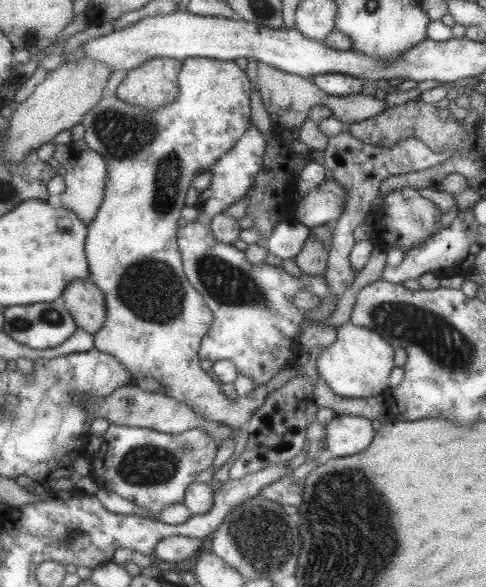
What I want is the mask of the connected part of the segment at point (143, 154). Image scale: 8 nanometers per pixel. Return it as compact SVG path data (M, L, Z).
M192 57L183 61L180 71L177 75L178 94L176 98L170 102L166 107L160 107L155 111L147 111L141 109L135 105L128 104L116 96L112 97L109 94L103 94L98 102L90 109L84 116L81 125L84 128L82 140L85 144L96 153L102 156L102 159L106 161L106 186L104 186L104 195L96 212L96 216L92 218L92 221L88 223L86 229L86 239L84 241L84 252L86 262L88 262L88 272L90 272L90 280L97 287L100 288L102 294L104 294L104 323L102 323L100 329L93 334L93 347L104 353L109 353L112 357L115 357L122 365L124 369L131 373L132 384L144 389L148 393L160 393L166 397L176 399L184 405L192 408L194 413L197 413L200 417L203 417L208 421L216 421L220 425L226 425L230 429L240 430L244 423L250 419L250 415L254 413L264 403L266 395L272 391L268 389L268 383L259 385L254 388L250 394L246 396L237 396L237 399L230 400L228 396L222 392L222 385L217 382L211 374L207 371L202 371L200 368L200 358L198 357L198 349L200 347L200 340L202 336L210 328L212 324L212 311L204 303L203 297L188 283L186 276L184 275L181 256L178 251L178 244L176 244L176 229L178 229L177 219L180 217L180 209L184 206L184 195L186 190L190 187L190 181L198 172L206 171L210 168L210 165L214 165L220 157L222 157L231 147L236 143L236 140L240 136L246 133L249 129L248 125L251 122L251 108L250 108L250 94L251 85L250 81L246 77L243 69L240 69L232 61L221 61L209 59L206 57Z

